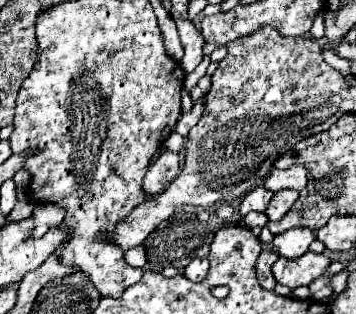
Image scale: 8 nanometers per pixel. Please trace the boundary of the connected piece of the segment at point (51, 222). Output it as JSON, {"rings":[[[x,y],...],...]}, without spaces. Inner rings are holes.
{"rings":[[[37,205],[33,209],[33,237],[41,237],[47,233],[47,229],[55,229],[61,225],[65,217],[65,211],[63,209],[57,209],[55,205]]]}

